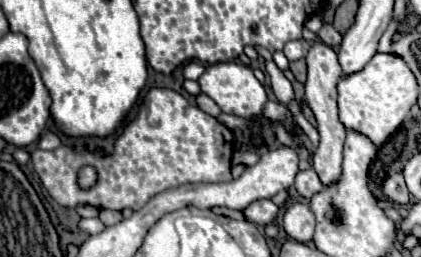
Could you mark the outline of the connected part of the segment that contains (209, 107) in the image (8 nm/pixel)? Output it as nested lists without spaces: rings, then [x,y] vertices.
[[[199,93],[199,95],[195,97],[195,101],[197,101],[197,105],[199,105],[205,113],[209,113],[209,115],[213,115],[213,117],[217,117],[217,115],[221,113],[221,109],[217,107],[217,103],[215,103],[213,99],[209,99],[205,93]]]

